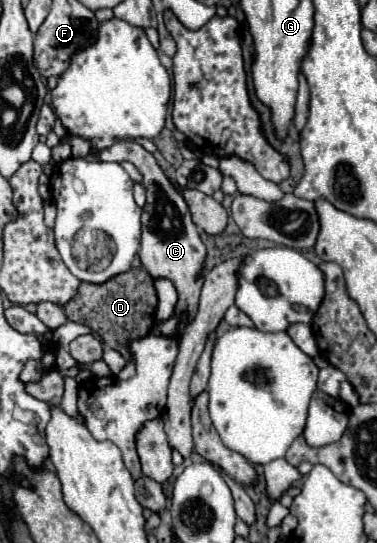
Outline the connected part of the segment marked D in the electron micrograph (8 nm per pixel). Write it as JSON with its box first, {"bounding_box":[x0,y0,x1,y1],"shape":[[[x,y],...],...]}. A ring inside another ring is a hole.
{"bounding_box":[63,268,157,360],"shape":[[[131,268],[127,274],[117,274],[115,278],[103,284],[89,284],[83,282],[79,292],[67,306],[63,306],[69,320],[79,322],[99,336],[107,348],[119,350],[127,360],[133,360],[129,352],[129,344],[133,340],[145,338],[155,324],[155,310],[157,310],[157,292],[153,286],[153,278],[143,268]],[[143,282],[145,282],[145,302],[143,302]]]}

